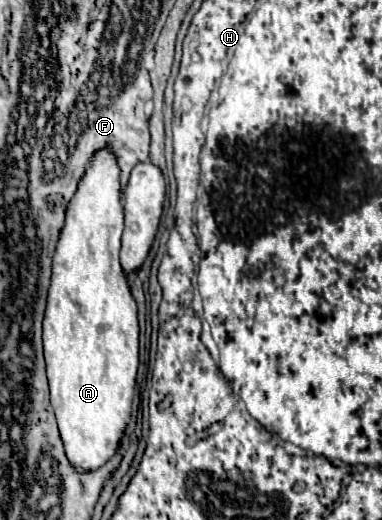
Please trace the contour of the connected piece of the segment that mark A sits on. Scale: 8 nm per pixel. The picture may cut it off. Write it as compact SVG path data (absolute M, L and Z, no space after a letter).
M107 149L97 151L67 209L65 229L61 231L53 257L53 277L43 321L43 345L47 379L51 387L51 405L57 417L65 455L77 473L97 471L115 455L131 419L135 393L139 365L139 323L137 305L119 263L123 233L123 201L119 189L119 169L115 157Z

